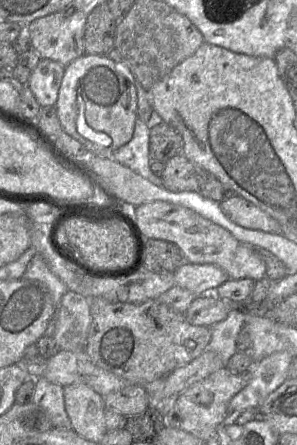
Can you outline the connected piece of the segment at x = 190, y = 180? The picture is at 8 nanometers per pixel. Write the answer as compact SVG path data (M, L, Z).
M183 154L176 155L164 163L161 175L162 187L167 191L199 192L196 166Z

